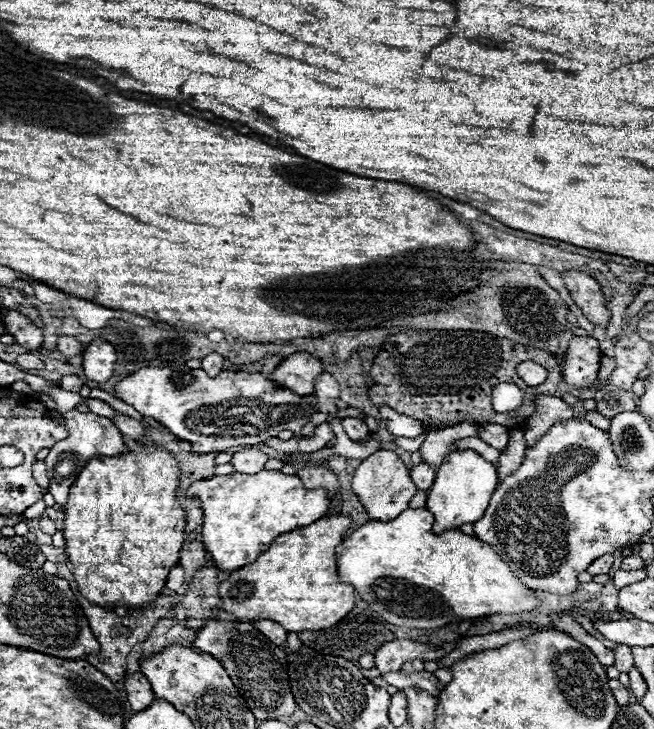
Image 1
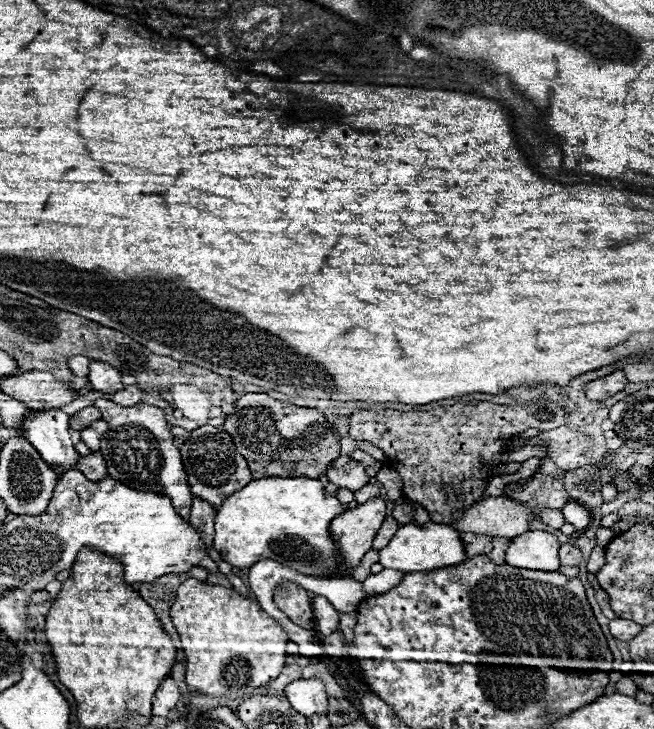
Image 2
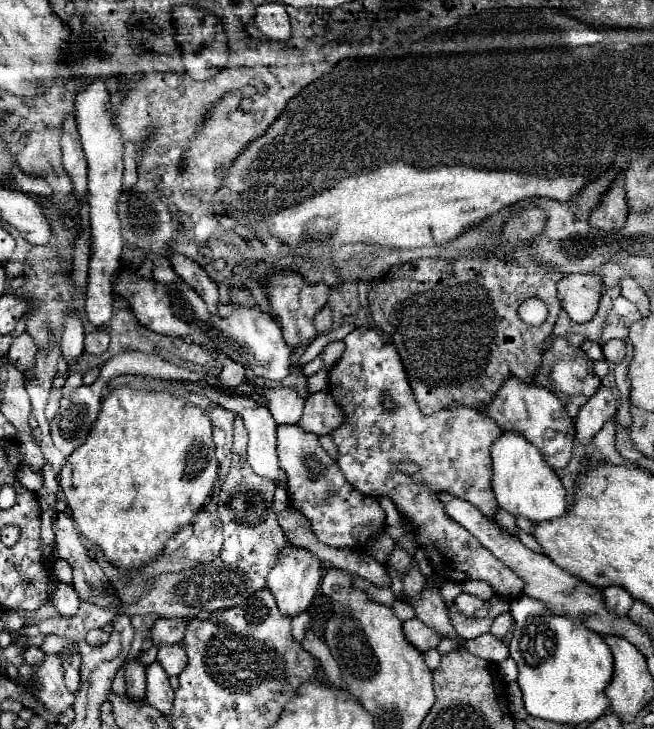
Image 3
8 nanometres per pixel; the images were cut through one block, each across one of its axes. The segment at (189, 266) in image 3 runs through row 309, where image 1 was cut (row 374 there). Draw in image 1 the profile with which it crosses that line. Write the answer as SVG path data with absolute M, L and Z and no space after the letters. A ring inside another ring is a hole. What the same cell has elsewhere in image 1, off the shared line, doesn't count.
M210 354L206 358L202 358L202 370L206 370L210 376L216 376L222 372L222 364L224 364L224 358L218 356L218 354Z

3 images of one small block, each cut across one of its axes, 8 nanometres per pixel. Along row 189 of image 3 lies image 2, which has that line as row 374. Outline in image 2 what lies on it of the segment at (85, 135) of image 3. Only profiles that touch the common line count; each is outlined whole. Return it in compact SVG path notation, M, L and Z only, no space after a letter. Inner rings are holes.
M96 360L90 362L88 382L90 382L92 390L106 392L106 394L114 394L114 392L124 388L122 374L114 366L110 366L106 362L96 362Z

